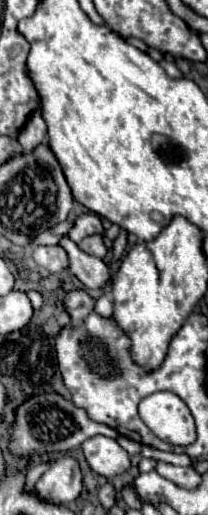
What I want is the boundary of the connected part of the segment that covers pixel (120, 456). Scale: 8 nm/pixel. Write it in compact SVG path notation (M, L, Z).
M93 436L83 442L83 454L89 466L107 478L123 474L131 468L131 456L113 438L107 436Z

